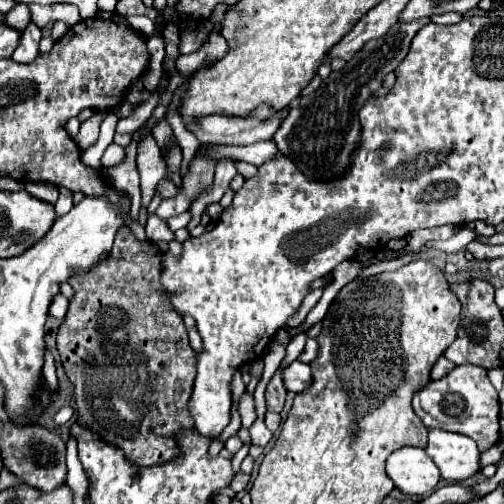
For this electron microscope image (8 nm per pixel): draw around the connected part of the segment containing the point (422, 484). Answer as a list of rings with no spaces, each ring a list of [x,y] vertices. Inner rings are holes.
[[[410,445],[396,449],[388,457],[386,473],[404,495],[430,495],[442,479],[428,453]]]

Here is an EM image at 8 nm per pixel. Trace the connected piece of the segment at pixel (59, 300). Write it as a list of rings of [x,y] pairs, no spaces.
[[[60,293],[60,295],[54,299],[54,303],[50,305],[50,315],[56,317],[56,319],[64,319],[66,311],[68,311],[68,299]]]

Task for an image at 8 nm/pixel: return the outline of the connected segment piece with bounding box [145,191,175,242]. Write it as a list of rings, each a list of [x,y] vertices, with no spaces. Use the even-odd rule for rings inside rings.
[[[156,191],[150,205],[147,207],[148,218],[145,225],[145,232],[147,237],[154,241],[166,241],[170,242],[175,240],[174,232],[172,232],[168,227],[166,221],[160,219],[155,215],[156,209],[159,207],[163,198],[159,191]]]

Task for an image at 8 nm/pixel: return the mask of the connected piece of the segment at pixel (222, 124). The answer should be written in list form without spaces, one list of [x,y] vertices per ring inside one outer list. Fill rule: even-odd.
[[[210,115],[186,123],[186,129],[198,137],[200,143],[220,143],[220,145],[250,145],[262,139],[272,139],[280,127],[280,117],[270,121],[260,119],[240,119]]]

